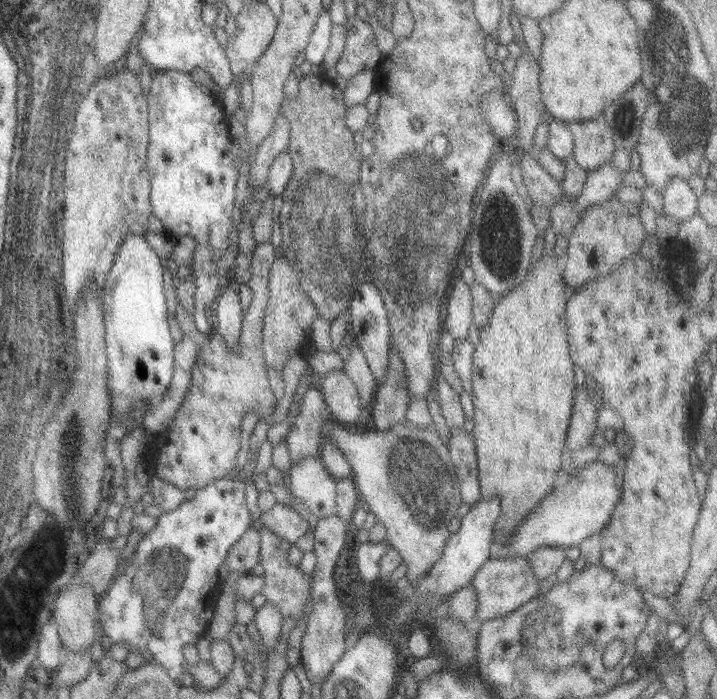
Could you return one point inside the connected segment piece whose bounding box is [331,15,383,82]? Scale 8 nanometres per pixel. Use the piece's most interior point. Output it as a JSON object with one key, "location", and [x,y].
{"location":[359,52]}

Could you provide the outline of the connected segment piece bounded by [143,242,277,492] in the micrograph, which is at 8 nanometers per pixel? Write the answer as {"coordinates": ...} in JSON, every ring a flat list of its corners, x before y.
{"coordinates":[[269,242,256,245,251,260,241,254,235,257,235,267,232,268,230,281,237,286,246,284,251,290,249,307,245,312,242,312,242,326,240,327,236,352,229,353,225,349,225,344,215,326,212,326,209,333,205,333,203,347,197,353,195,363,190,370,190,383,183,400,175,411,175,418,171,421,171,425,165,428,164,433,157,436,155,440,149,441,145,447,143,460,146,463,151,463,155,477,181,492,185,489,198,490,211,480,227,477,227,473,231,469,236,469,241,419,247,412,255,413,260,417,271,414,275,408,276,398,273,397,273,393,269,389,263,350,261,350,261,327,263,327,264,308,268,297,267,291,269,291,267,290,267,272,276,257,275,248]]}

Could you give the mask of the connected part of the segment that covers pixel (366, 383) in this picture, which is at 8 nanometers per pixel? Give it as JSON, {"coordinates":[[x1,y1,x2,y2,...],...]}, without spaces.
{"coordinates":[[353,343,348,350,349,354,347,354,345,362,342,362,342,371,353,381,357,395,359,395,359,407,362,408,366,404,372,404,377,384,371,376,363,353,359,350,357,344]]}

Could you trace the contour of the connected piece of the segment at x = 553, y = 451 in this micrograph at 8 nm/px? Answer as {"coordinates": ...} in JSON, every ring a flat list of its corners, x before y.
{"coordinates":[[547,254,535,262,530,263,525,273,525,279,521,283,515,285,513,289,509,289,505,295,495,299,491,315,487,319,487,325,483,329,479,329,479,340,474,345,473,354,471,356,471,372,470,372,470,398,473,404,473,432,472,439,474,443,474,454,476,455,476,466,478,471,478,482,480,487,480,500,487,500,497,496,500,505,500,512,493,528,492,556,500,556,505,550,507,539,515,531,515,528,527,517,527,514,540,502,545,494,548,494,553,488,553,480,556,473,564,468,564,441,568,420,571,412,571,404,573,403,573,366,571,362,568,346,567,346,567,329,565,329,565,304,567,297,567,285,565,279,561,277,561,271,555,265,556,255]]}

